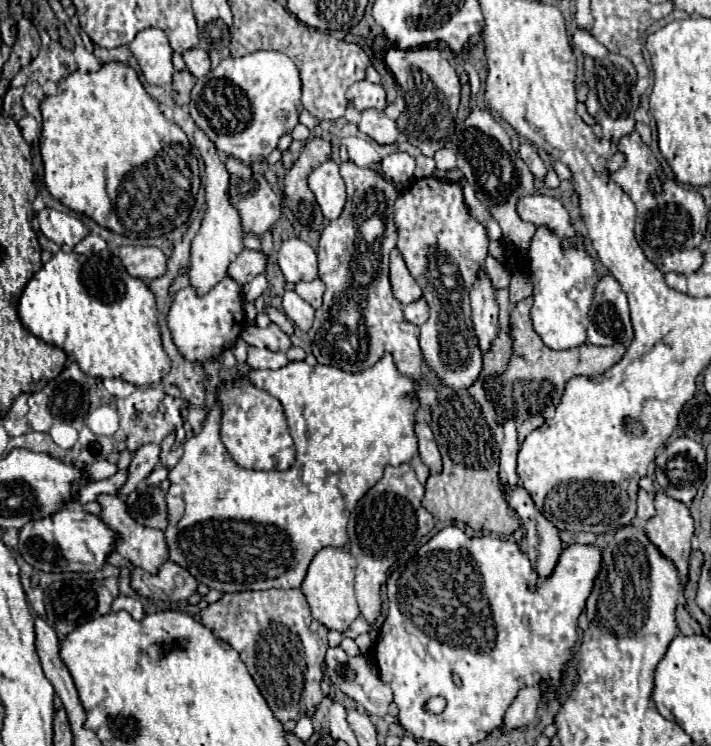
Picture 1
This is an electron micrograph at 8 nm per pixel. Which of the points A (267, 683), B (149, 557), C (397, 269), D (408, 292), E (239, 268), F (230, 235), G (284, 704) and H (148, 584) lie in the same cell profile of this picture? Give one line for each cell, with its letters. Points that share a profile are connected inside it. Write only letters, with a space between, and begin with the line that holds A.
A G
B
C D
E
F
H

